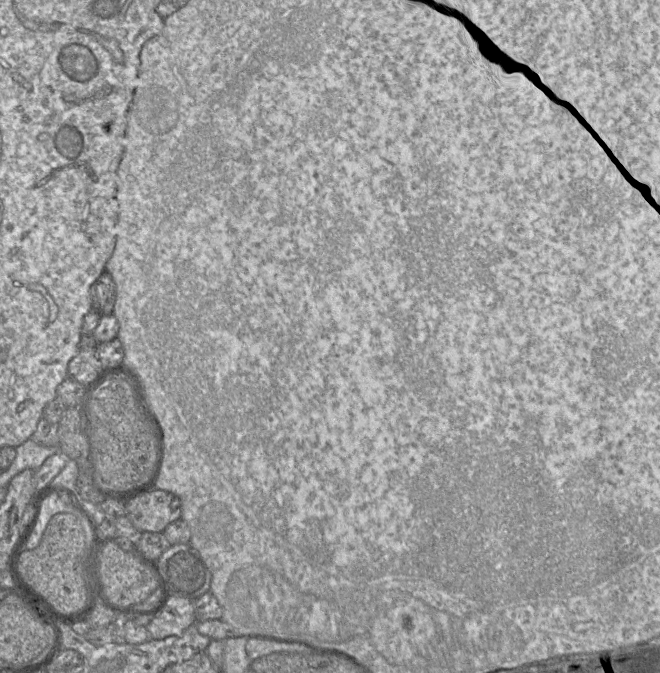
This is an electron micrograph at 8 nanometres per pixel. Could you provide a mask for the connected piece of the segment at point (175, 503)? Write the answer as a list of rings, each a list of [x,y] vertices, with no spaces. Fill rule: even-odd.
[[[155,489],[126,504],[125,516],[141,533],[163,533],[169,524],[181,519],[180,501],[166,491]]]

